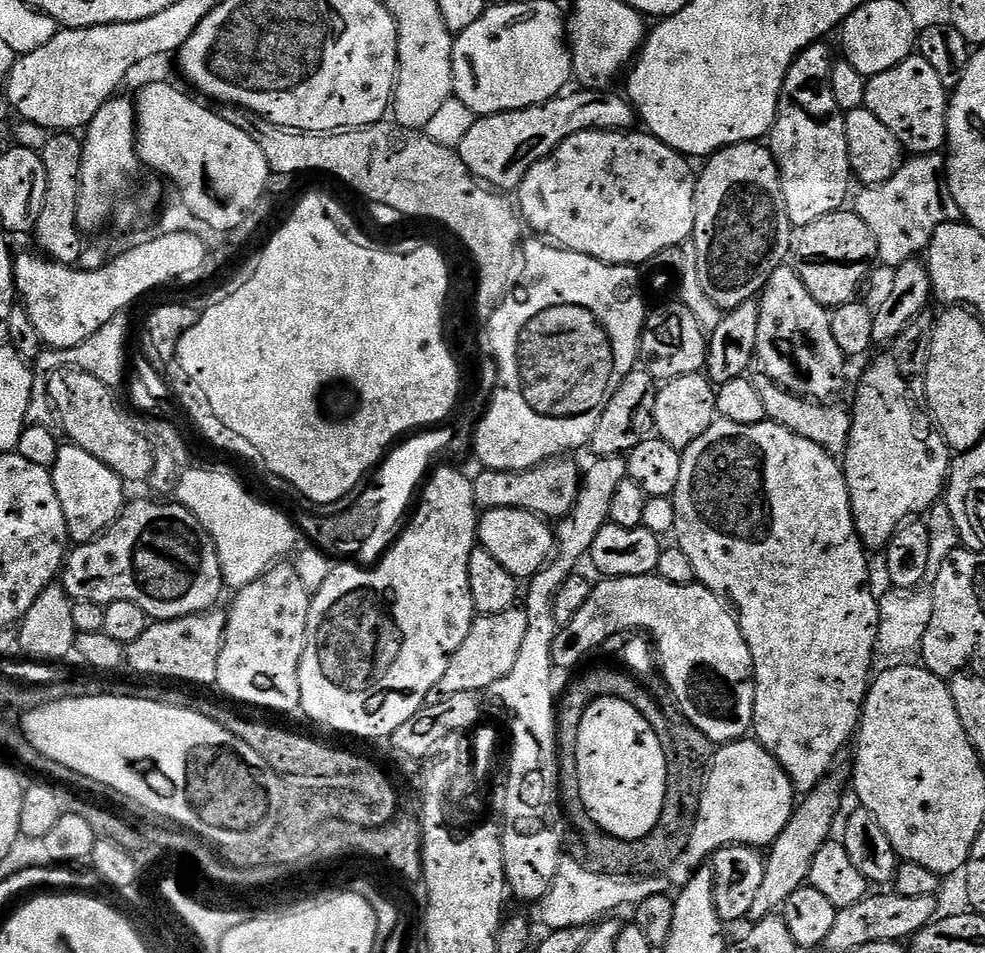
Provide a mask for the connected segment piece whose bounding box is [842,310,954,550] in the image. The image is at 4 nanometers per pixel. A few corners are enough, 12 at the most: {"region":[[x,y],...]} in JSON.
{"region":[[925,310],[865,370],[842,457],[856,532],[887,549],[945,495]]}

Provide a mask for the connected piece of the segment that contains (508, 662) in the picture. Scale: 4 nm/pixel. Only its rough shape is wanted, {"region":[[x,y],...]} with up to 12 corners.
{"region":[[523,607],[477,616],[437,697],[495,689],[516,668]]}

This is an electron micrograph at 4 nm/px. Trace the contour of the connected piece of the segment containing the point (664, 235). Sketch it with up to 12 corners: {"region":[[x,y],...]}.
{"region":[[647,131],[566,138],[523,223],[642,266],[691,241],[697,173]]}

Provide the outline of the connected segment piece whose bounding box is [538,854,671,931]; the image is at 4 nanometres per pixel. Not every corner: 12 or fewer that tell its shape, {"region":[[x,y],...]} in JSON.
{"region":[[561,857],[545,929],[587,927],[667,895],[670,876],[611,876]]}

